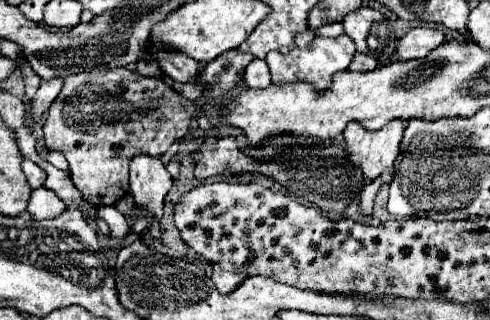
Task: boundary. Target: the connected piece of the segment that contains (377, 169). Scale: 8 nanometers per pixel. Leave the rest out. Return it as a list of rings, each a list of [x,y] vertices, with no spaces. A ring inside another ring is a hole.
[[[393,120],[379,132],[367,132],[357,122],[351,122],[345,128],[343,138],[349,162],[363,172],[365,184],[379,178],[393,166],[405,128],[405,120]]]

